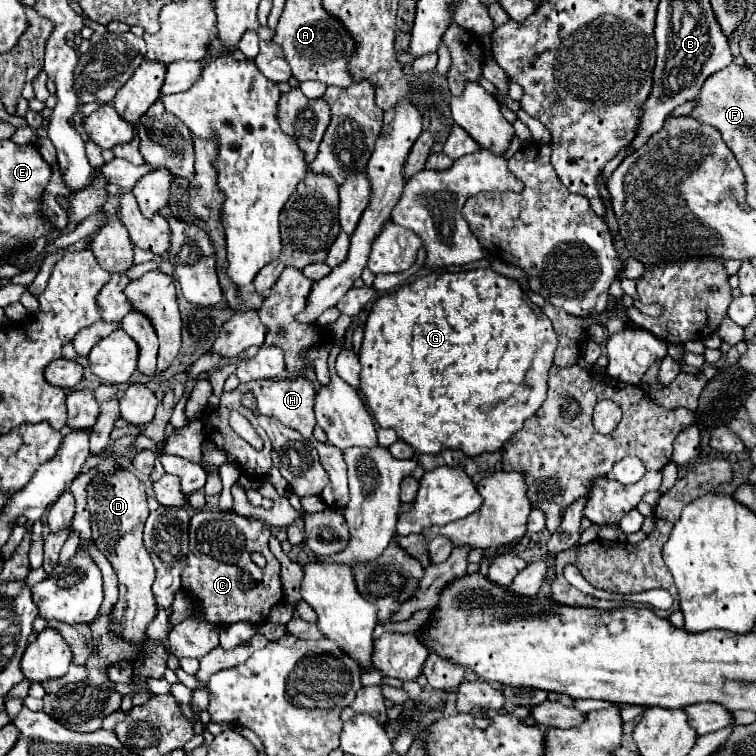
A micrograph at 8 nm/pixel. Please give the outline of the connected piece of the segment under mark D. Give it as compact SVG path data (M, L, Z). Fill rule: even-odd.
M115 466L115 470L97 472L91 478L91 482L87 484L87 496L93 542L97 550L111 562L113 570L119 576L119 600L111 612L111 630L129 642L141 642L145 638L145 626L153 620L157 610L157 604L151 594L155 566L143 544L143 522L149 514L145 486L129 470Z

